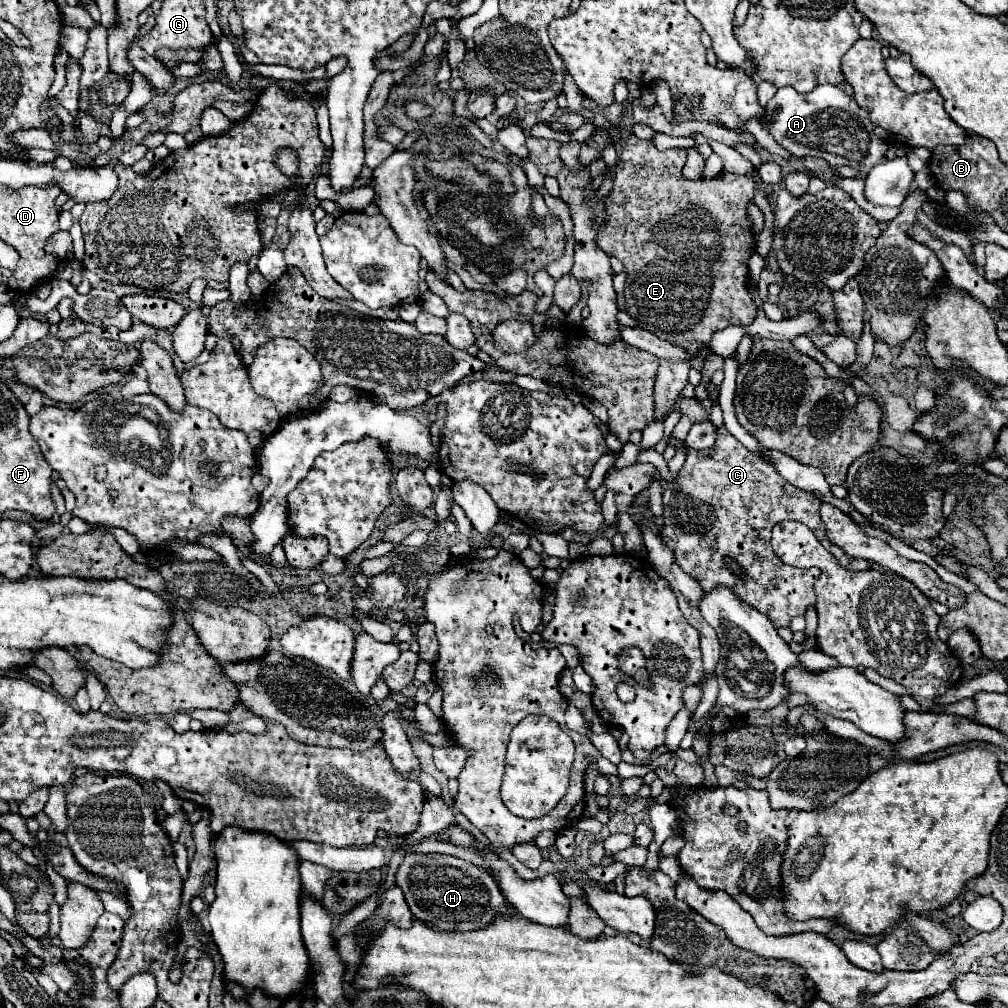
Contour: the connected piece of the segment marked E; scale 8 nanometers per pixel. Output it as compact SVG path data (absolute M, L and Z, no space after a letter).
M634 133L624 141L620 155L618 155L618 163L614 167L614 187L610 191L610 195L604 201L604 211L606 211L606 219L602 229L598 231L598 247L606 253L606 255L614 255L622 261L624 271L626 271L626 287L624 287L624 299L626 299L626 313L638 323L638 327L642 329L650 329L654 335L686 349L686 353L692 357L694 353L698 353L700 347L706 347L712 339L712 335L720 329L726 329L730 325L750 325L756 317L756 305L750 299L750 293L746 289L748 283L748 257L754 251L754 239L752 239L752 231L750 231L750 221L746 215L746 203L752 201L754 197L754 185L756 181L752 177L744 177L744 175L734 175L734 173L720 173L714 179L698 179L698 181L688 181L680 175L682 167L686 163L686 151L684 149L666 149L660 151L656 149L654 141L646 141L636 137Z

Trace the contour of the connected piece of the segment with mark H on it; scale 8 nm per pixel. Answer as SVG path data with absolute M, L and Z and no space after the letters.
M408 855L396 873L396 885L402 887L412 915L438 929L470 931L494 921L496 913L508 913L506 901L500 889L496 889L494 879L474 863L452 855Z

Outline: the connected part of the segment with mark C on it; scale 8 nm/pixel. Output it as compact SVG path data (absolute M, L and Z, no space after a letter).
M720 427L714 447L706 451L688 449L684 467L664 491L664 531L660 531L660 539L674 551L680 569L696 579L704 591L714 589L714 585L726 585L742 601L766 613L776 629L782 629L794 617L804 617L810 605L816 605L814 583L820 571L798 569L776 557L770 535L778 521L804 521L838 561L852 565L852 571L874 567L872 561L844 553L826 537L820 505L822 501L814 493L790 485L770 461L748 451L726 427Z

